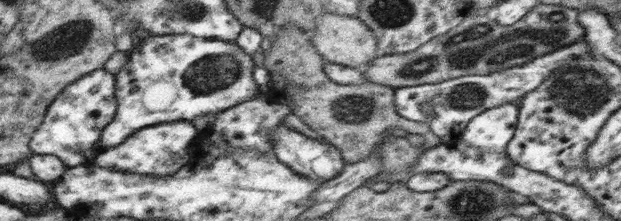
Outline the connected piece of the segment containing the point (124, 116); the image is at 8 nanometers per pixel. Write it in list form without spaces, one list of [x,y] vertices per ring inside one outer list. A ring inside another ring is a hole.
[[[172,34],[167,36],[147,36],[141,39],[138,48],[129,53],[127,62],[115,75],[118,83],[118,112],[114,120],[103,130],[102,145],[105,149],[114,149],[126,143],[139,130],[149,126],[160,126],[164,122],[194,122],[202,114],[219,114],[233,106],[248,102],[258,96],[258,84],[254,80],[254,60],[235,42],[207,40],[190,34]],[[232,54],[240,66],[242,76],[234,84],[234,92],[220,88],[212,94],[200,96],[186,82],[186,72],[202,58]]]

